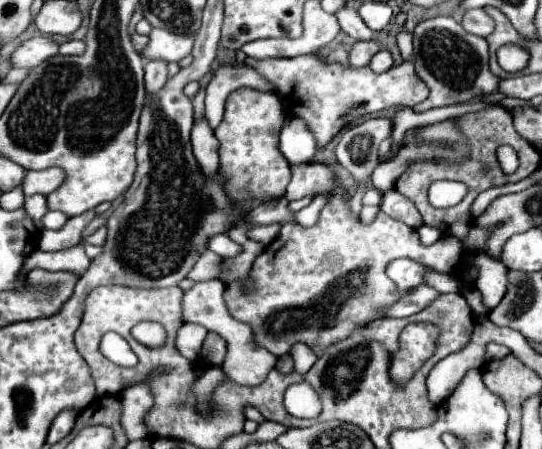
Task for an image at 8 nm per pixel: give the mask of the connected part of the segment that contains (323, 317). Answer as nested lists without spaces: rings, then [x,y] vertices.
[[[298,163],[290,165],[290,171],[288,201],[316,195],[328,197],[318,223],[308,229],[284,223],[280,235],[254,261],[250,283],[256,289],[246,293],[240,283],[230,283],[224,291],[230,315],[248,323],[254,331],[254,343],[272,355],[288,355],[294,343],[306,343],[316,355],[322,355],[336,341],[364,329],[370,321],[382,319],[384,309],[400,299],[398,287],[386,275],[386,265],[394,259],[414,259],[440,273],[452,273],[458,265],[464,247],[454,237],[438,239],[426,247],[420,243],[416,229],[406,227],[382,211],[370,225],[362,223],[350,211],[348,195],[336,183],[328,165]]]

